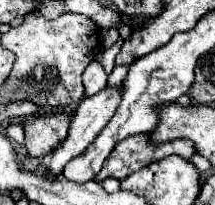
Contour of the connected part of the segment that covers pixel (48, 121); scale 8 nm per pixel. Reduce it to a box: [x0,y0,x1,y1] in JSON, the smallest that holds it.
[23,113,69,157]

